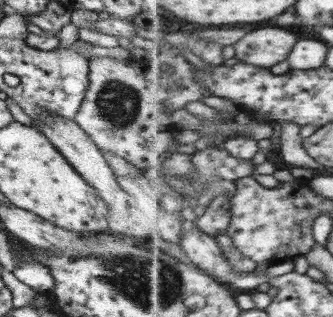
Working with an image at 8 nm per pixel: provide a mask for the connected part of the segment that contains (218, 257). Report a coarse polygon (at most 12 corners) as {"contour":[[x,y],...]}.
{"contour":[[194,224],[180,246],[191,265],[224,285],[253,293],[261,283],[295,272],[289,259],[262,276],[239,274],[216,239]]}

